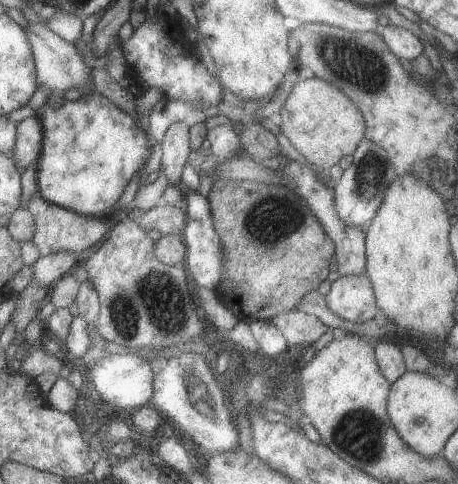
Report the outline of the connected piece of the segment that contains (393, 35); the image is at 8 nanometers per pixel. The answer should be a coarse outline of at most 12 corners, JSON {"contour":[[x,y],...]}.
{"contour":[[388,24],[379,34],[398,58],[413,60],[422,43],[407,29]]}

